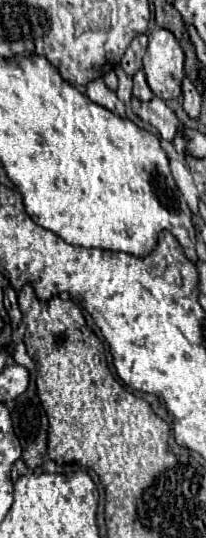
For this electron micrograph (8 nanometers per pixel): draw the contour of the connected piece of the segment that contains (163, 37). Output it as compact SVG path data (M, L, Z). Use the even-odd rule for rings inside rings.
M155 29L149 35L149 47L143 57L143 71L151 91L167 101L181 95L183 71L183 49L171 31Z

